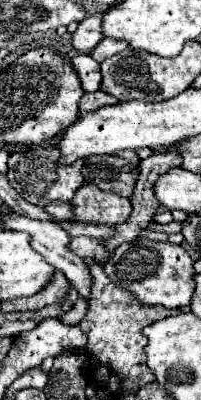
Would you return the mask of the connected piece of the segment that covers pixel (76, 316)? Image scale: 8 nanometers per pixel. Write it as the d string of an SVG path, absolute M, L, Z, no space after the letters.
M78 298L78 302L74 304L74 308L62 316L62 318L66 320L66 324L72 324L72 326L80 324L80 320L86 316L86 306L88 306L88 304L86 304L82 298Z

